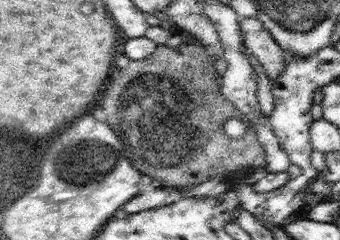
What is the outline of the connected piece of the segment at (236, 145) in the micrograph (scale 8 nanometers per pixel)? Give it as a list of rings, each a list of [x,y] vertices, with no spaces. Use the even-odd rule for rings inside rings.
[[[176,40],[158,46],[148,58],[130,60],[126,68],[116,70],[110,72],[106,92],[98,96],[98,104],[106,112],[106,124],[122,142],[126,140],[124,154],[142,172],[140,186],[148,186],[154,178],[162,186],[192,188],[214,174],[240,180],[244,168],[268,166],[266,150],[256,136],[254,124],[248,116],[236,112],[220,92],[220,78],[206,48]],[[228,118],[240,118],[246,126],[242,138],[232,140],[222,132],[222,124]]]

